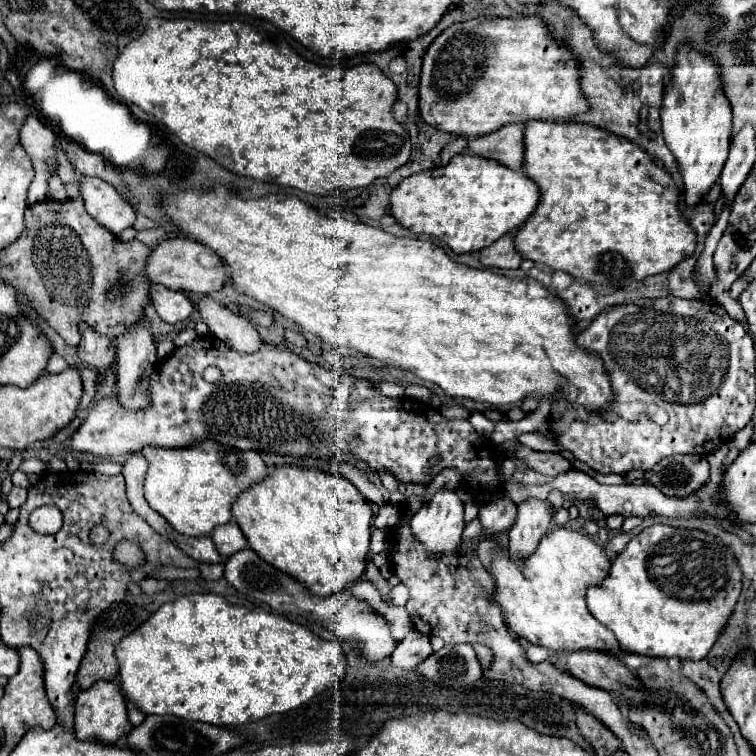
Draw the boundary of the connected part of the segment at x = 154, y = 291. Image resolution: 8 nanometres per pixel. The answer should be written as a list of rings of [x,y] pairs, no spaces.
[[[160,284],[150,286],[150,300],[152,300],[158,316],[168,324],[186,320],[196,308],[194,302],[184,292],[172,292]]]

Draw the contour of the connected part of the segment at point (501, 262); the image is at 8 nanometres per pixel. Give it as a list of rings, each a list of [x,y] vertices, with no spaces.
[[[506,234],[492,246],[480,250],[480,262],[484,266],[494,266],[494,268],[518,268],[522,256],[514,248],[514,238]]]

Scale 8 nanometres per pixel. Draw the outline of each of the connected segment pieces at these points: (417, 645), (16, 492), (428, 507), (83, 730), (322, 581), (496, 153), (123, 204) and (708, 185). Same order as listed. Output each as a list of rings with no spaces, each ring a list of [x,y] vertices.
[[[412,632],[398,644],[390,660],[392,660],[392,666],[396,668],[412,670],[414,666],[418,666],[418,662],[422,662],[424,658],[428,658],[433,653],[430,637],[420,632]]]
[[[14,486],[12,492],[10,492],[10,496],[8,496],[8,504],[10,504],[10,508],[20,508],[20,506],[24,504],[24,500],[26,500],[26,490]]]
[[[438,490],[412,516],[412,534],[426,546],[430,556],[456,550],[464,530],[464,504],[456,490]]]
[[[96,682],[88,690],[78,690],[76,696],[76,716],[74,716],[74,734],[80,740],[98,740],[102,744],[114,744],[120,736],[126,736],[132,730],[132,724],[126,716],[126,704],[122,690],[114,682]]]
[[[280,464],[264,480],[252,484],[252,488],[246,488],[238,496],[232,506],[232,518],[244,532],[250,548],[256,550],[260,558],[264,558],[274,568],[298,578],[318,596],[338,594],[344,588],[350,588],[366,568],[366,558],[370,552],[372,510],[358,488],[342,476]]]
[[[512,124],[502,126],[496,130],[496,134],[484,134],[480,138],[472,138],[468,142],[468,152],[474,156],[484,156],[490,160],[496,160],[510,170],[520,170],[522,166],[522,130],[524,124]]]
[[[78,174],[78,188],[86,206],[86,212],[104,228],[108,228],[114,236],[134,224],[136,212],[134,208],[116,192],[114,186],[100,178],[88,178]]]
[[[684,46],[684,50],[678,52],[676,56],[676,68],[672,72],[670,86],[664,94],[662,102],[662,136],[670,152],[674,154],[680,174],[684,178],[684,190],[686,190],[686,206],[696,206],[696,202],[702,202],[702,198],[712,190],[716,184],[722,166],[728,158],[728,148],[730,148],[730,138],[732,138],[732,110],[730,102],[724,98],[722,88],[720,88],[720,76],[716,72],[716,66],[710,58],[704,58],[702,54],[690,50]]]

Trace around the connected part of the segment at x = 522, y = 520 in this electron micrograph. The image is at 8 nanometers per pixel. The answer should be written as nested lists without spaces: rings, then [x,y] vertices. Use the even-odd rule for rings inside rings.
[[[528,498],[518,504],[518,516],[510,528],[510,554],[512,558],[524,558],[532,554],[552,526],[552,504],[548,500]]]

